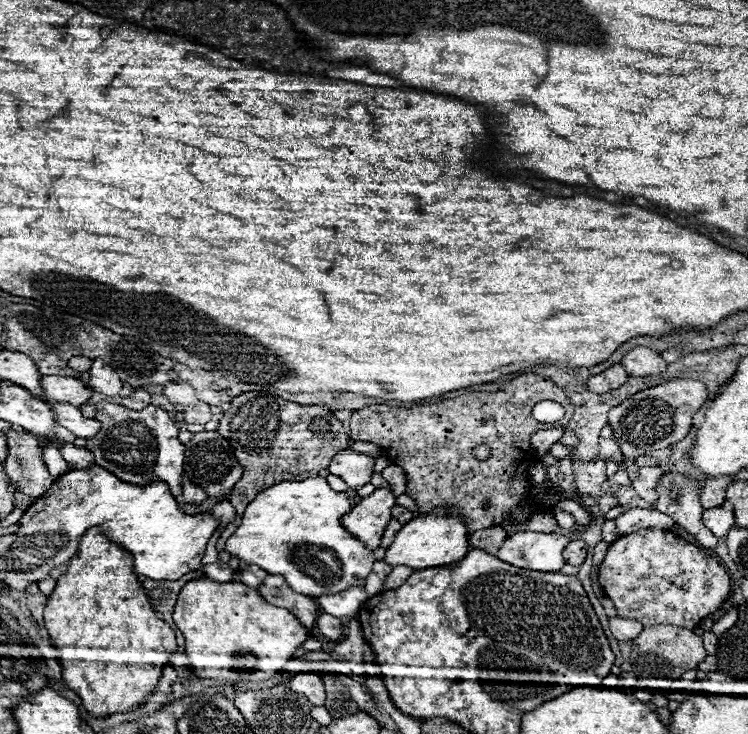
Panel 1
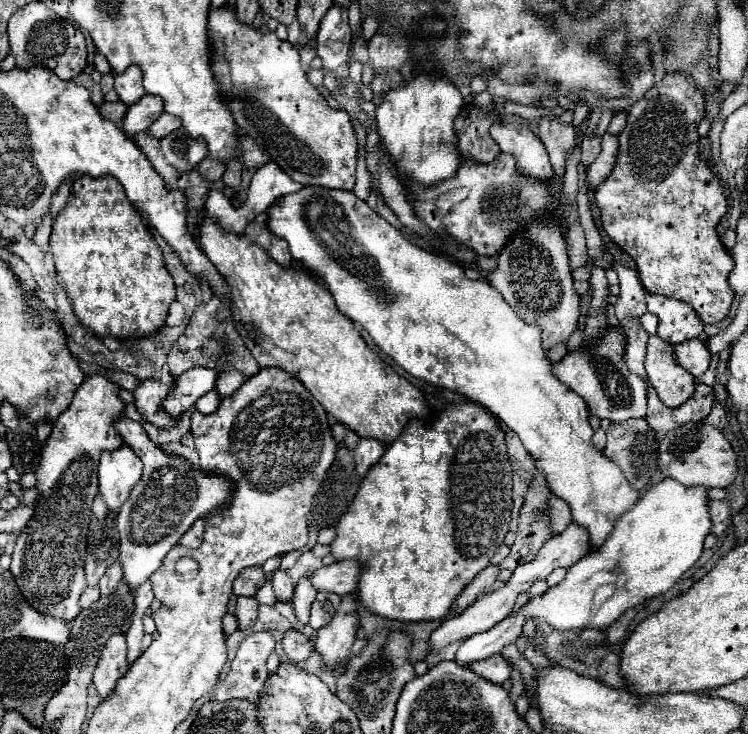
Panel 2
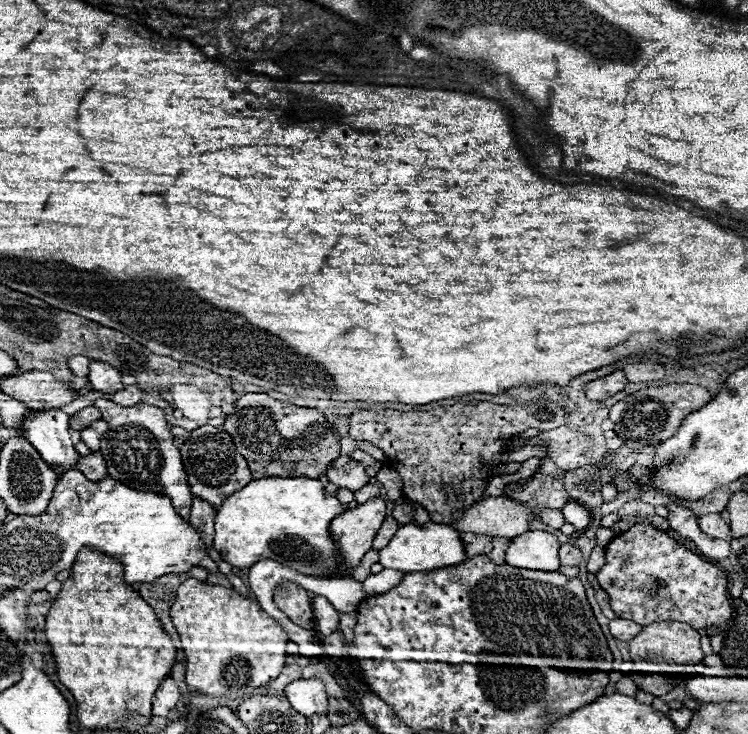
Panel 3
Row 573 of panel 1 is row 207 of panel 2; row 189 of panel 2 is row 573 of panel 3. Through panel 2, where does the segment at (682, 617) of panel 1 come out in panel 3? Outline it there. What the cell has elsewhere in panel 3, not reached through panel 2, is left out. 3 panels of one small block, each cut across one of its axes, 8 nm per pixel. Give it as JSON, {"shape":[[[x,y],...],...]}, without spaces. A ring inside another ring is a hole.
{"shape":[[[636,524],[612,538],[606,546],[606,564],[596,578],[600,588],[610,594],[616,616],[642,626],[670,620],[686,622],[698,630],[724,624],[732,618],[724,572],[650,524]]]}

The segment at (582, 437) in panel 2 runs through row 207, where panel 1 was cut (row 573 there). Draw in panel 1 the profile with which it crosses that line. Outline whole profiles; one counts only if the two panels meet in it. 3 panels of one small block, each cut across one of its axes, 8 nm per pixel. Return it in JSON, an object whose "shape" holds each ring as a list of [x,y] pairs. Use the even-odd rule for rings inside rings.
{"shape":[[[306,478],[300,482],[278,482],[270,488],[264,488],[256,494],[256,498],[246,506],[240,526],[226,542],[226,552],[246,564],[258,564],[268,574],[280,574],[286,578],[298,594],[318,598],[322,594],[342,592],[352,584],[364,584],[366,576],[372,572],[374,556],[372,552],[354,536],[350,536],[342,526],[342,514],[348,514],[352,504],[344,492],[334,492],[326,478]]]}

